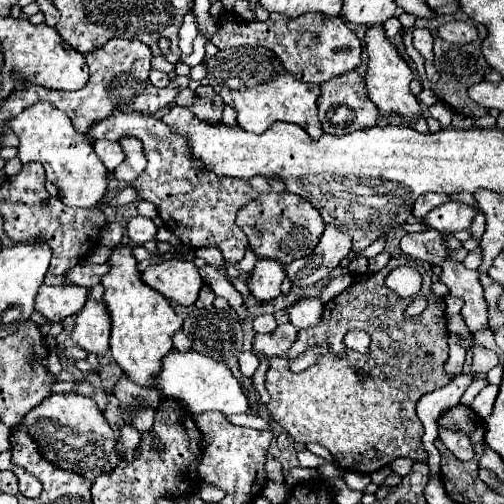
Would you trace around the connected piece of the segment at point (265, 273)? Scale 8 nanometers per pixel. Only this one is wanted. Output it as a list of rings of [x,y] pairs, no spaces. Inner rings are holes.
[[[261,259],[251,275],[251,281],[247,281],[249,293],[259,301],[267,303],[279,297],[281,283],[285,279],[285,267],[273,259]]]

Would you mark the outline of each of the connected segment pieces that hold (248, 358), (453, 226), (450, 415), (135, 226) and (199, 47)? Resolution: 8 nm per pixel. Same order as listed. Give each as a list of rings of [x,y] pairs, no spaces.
[[[241,353],[241,355],[239,355],[239,369],[241,369],[243,377],[251,379],[257,367],[259,367],[259,359],[255,359],[253,353]]]
[[[449,201],[433,209],[423,221],[437,231],[461,231],[461,229],[469,229],[473,215],[475,211],[469,205]]]
[[[467,405],[451,407],[449,411],[445,411],[441,415],[439,423],[443,427],[453,427],[453,429],[461,429],[461,431],[469,433],[477,453],[479,453],[479,447],[483,447],[483,443],[485,443],[485,423]]]
[[[135,215],[135,217],[131,217],[129,223],[127,223],[127,233],[129,233],[129,239],[131,239],[135,245],[143,245],[143,243],[155,239],[157,227],[155,227],[155,223],[153,223],[151,219],[141,217],[141,215]]]
[[[197,35],[195,43],[193,43],[193,53],[187,55],[187,57],[183,57],[181,61],[183,61],[185,65],[189,65],[189,67],[195,67],[195,65],[203,63],[203,59],[205,59],[205,43],[207,43],[205,35]]]

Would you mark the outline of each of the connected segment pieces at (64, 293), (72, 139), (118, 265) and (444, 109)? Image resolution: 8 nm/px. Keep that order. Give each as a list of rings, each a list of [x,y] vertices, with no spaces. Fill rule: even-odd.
[[[69,285],[69,287],[39,287],[39,295],[35,297],[35,311],[41,313],[49,321],[63,321],[65,317],[77,315],[87,301],[89,291],[85,287]]]
[[[39,101],[33,107],[25,109],[19,117],[11,119],[9,127],[19,137],[21,163],[39,161],[45,167],[47,179],[57,187],[59,199],[65,205],[97,207],[103,201],[103,195],[107,193],[107,169],[97,159],[87,135],[79,135],[63,111],[55,109],[47,101]]]
[[[119,245],[109,259],[111,271],[103,277],[103,303],[111,313],[111,357],[123,373],[141,387],[157,387],[157,375],[163,369],[163,357],[173,349],[173,335],[181,329],[183,319],[173,311],[171,303],[147,287],[137,271],[131,247]]]
[[[438,101],[429,108],[429,112],[433,118],[440,122],[443,128],[451,125],[453,111],[447,104]]]

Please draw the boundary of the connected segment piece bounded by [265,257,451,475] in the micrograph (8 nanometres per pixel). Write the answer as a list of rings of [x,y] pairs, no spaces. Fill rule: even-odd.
[[[399,257],[399,259],[391,259],[387,263],[387,267],[381,269],[379,273],[375,273],[371,279],[349,285],[341,295],[337,295],[335,299],[325,303],[325,311],[323,311],[319,325],[299,331],[299,337],[291,345],[287,355],[289,355],[289,359],[299,357],[309,347],[315,347],[321,343],[329,345],[329,353],[319,357],[319,361],[315,365],[307,367],[301,373],[293,373],[289,369],[289,359],[271,359],[269,371],[265,375],[265,389],[271,395],[267,409],[273,417],[273,421],[277,421],[297,443],[315,441],[315,443],[323,445],[333,455],[333,463],[345,471],[371,475],[373,471],[383,469],[397,457],[407,457],[413,461],[427,463],[427,451],[421,441],[423,425],[415,413],[415,405],[421,399],[421,395],[441,389],[451,381],[451,377],[445,373],[445,361],[449,357],[445,301],[443,301],[443,297],[437,297],[431,291],[431,285],[433,285],[433,279],[419,265],[419,261],[415,261],[411,257]],[[399,265],[415,267],[423,277],[419,295],[427,299],[427,309],[415,317],[405,317],[405,307],[413,301],[413,297],[399,297],[385,285],[387,275]],[[351,329],[361,329],[371,335],[371,347],[369,347],[367,355],[351,353],[349,349],[345,349],[343,335]],[[339,351],[347,351],[347,357],[339,359],[337,357]]]

